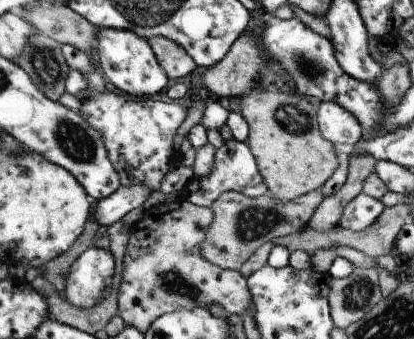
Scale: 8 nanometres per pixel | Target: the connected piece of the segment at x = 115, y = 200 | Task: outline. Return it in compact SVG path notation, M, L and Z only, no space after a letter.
M120 185L116 192L110 196L100 199L95 204L96 222L101 226L110 226L118 220L122 220L130 210L142 206L150 195L149 188L146 185L134 185L123 187Z

